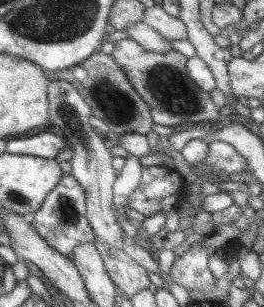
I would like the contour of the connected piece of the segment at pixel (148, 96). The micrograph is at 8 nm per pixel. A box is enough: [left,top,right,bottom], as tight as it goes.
[111,38,224,129]

